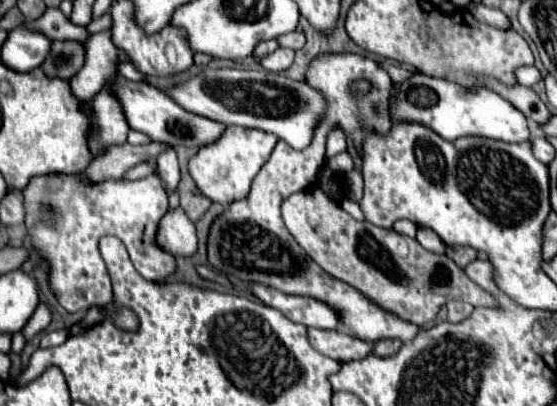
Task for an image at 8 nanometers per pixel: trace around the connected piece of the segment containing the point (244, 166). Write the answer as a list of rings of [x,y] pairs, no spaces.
[[[226,127],[224,133],[214,141],[204,145],[188,163],[190,175],[194,177],[196,185],[210,197],[212,201],[218,201],[222,205],[228,205],[230,201],[244,199],[250,191],[250,183],[260,171],[260,165],[268,161],[276,137],[270,137],[268,133],[258,133],[258,129],[238,129],[238,127]]]

